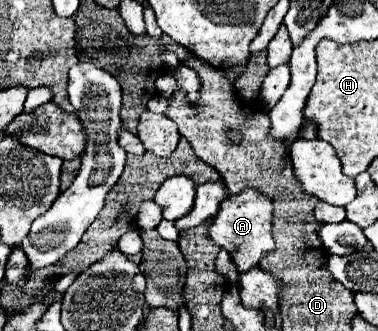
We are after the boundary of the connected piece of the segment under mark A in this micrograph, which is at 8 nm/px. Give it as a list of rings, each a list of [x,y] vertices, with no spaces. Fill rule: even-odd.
[[[248,188],[242,192],[242,196],[228,196],[214,218],[214,224],[210,226],[210,238],[228,250],[232,262],[236,264],[238,272],[248,272],[254,264],[260,262],[262,254],[274,250],[274,238],[272,238],[272,212],[270,212],[270,200],[266,196],[258,196],[254,188]]]

